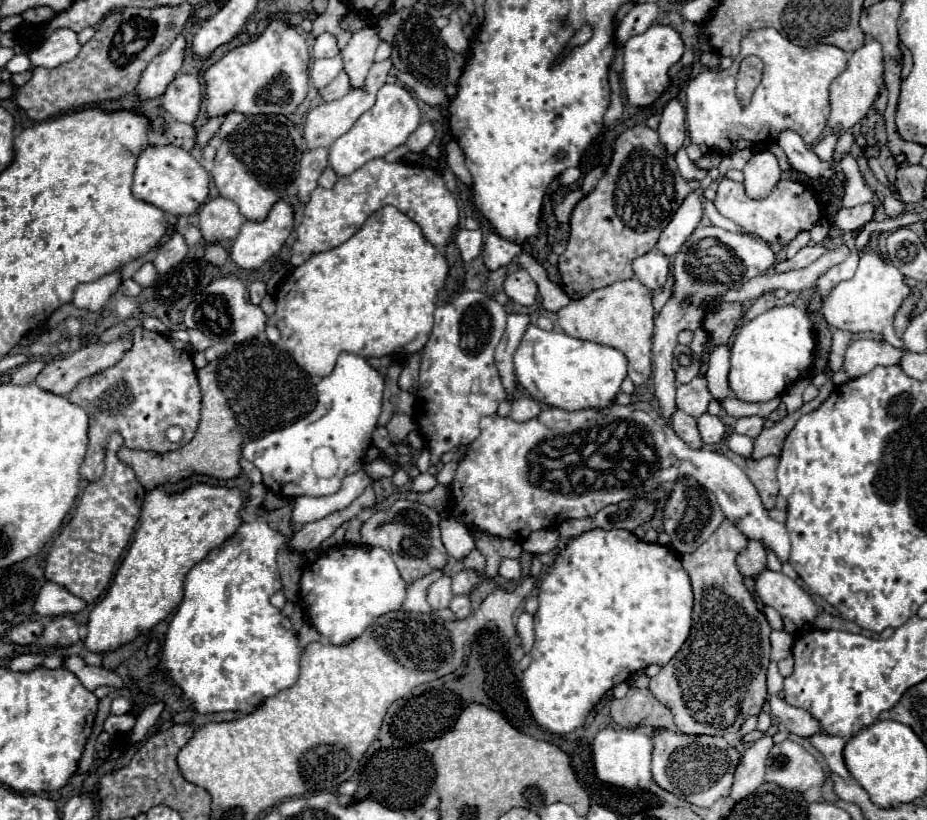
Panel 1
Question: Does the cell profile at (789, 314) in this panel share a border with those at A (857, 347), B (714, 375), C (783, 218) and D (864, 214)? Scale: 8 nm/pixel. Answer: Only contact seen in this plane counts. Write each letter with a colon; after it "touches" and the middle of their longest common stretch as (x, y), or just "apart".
A: apart
B: touches (728, 370)
C: apart
D: apart

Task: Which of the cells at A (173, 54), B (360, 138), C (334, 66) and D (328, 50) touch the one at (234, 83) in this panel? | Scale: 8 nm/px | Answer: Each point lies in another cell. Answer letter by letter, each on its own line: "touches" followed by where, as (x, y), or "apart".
A: apart
B: apart
C: touches (308, 73)
D: touches (309, 52)

